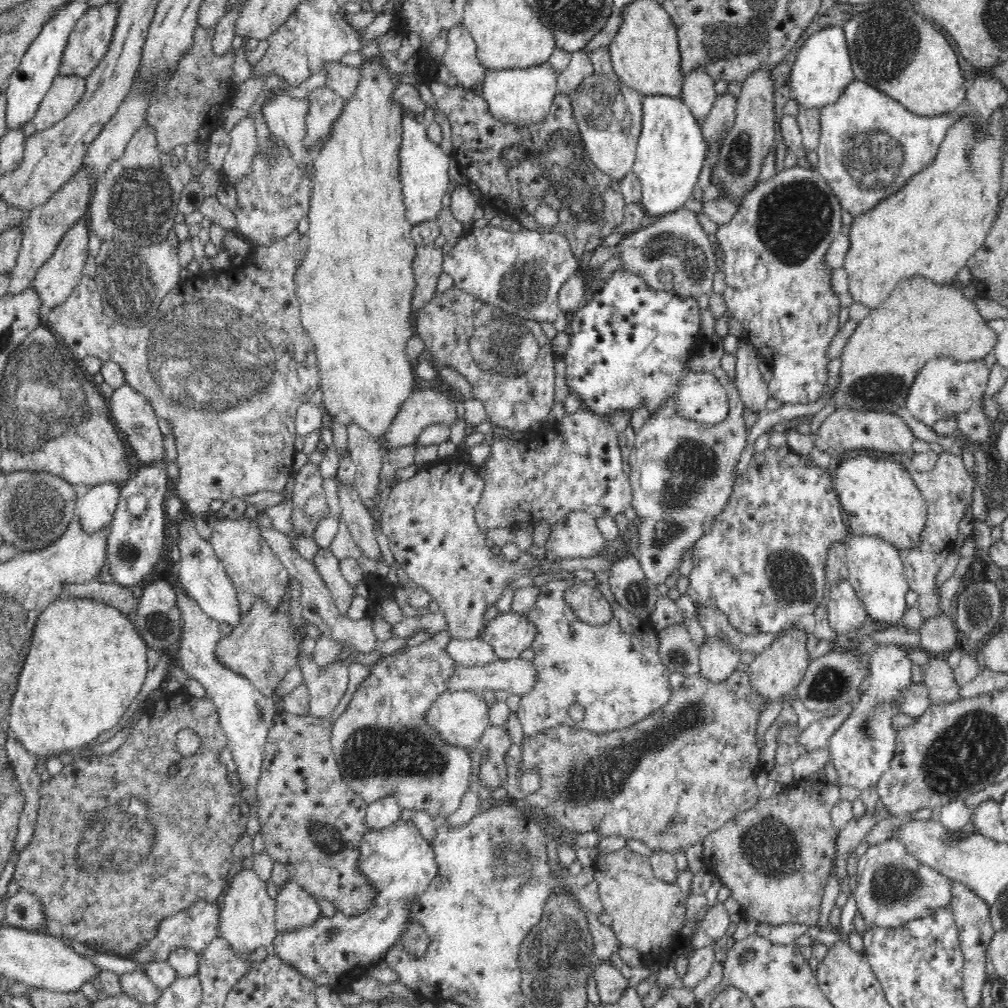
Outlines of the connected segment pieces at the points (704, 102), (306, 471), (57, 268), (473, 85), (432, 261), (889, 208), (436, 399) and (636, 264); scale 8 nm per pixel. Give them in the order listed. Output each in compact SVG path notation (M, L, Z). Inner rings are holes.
M702 67L695 69L684 77L681 88L681 98L700 124L710 114L712 104L717 97L714 91L715 81L707 74Z
M306 463L295 472L291 520L298 536L312 536L318 522L329 515L328 502L322 489L319 465Z
M88 214L83 218L80 218L66 234L64 238L60 240L58 248L56 248L54 254L50 256L50 259L38 270L34 281L31 286L36 295L40 297L42 301L42 308L39 314L39 318L42 325L46 324L46 316L51 309L60 307L74 291L74 288L78 286L80 280L83 278L83 269L88 257Z
M460 24L451 28L442 57L443 64L459 86L471 90L482 87L487 70L478 61L476 43L466 27Z
M417 245L412 264L415 274L415 292L413 293L413 311L420 311L427 306L437 294L437 283L440 274L443 274L442 249L434 245Z
M1002 109L996 110L986 127L984 140L975 138L975 122L965 115L948 128L938 146L936 158L904 184L896 194L884 198L868 212L853 217L849 231L850 248L843 267L848 275L852 300L869 309L878 309L892 294L901 279L923 277L932 283L946 285L955 282L970 257L984 244L999 211L1000 179L1002 176L1002 146L1006 144L1006 119Z
M435 386L430 390L416 389L404 404L401 405L401 410L398 412L396 419L392 421L390 428L386 430L384 447L386 447L386 450L395 450L396 448L416 443L419 434L428 425L444 423L451 426L457 419L456 406L446 389L439 386Z
M689 209L663 215L659 221L633 231L615 246L598 247L590 258L589 268L598 269L612 256L619 256L626 273L644 278L650 289L656 292L670 292L676 297L700 297L713 294L716 280L717 261L710 260L712 239L698 223L697 214Z

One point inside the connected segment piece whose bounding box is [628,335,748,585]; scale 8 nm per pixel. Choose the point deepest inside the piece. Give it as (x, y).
(682, 472)

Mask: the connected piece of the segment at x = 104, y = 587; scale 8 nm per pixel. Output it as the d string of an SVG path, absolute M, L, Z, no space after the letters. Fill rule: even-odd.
M97 579L82 584L69 582L64 586L63 592L67 597L100 600L129 617L132 617L138 608L138 599L134 597L132 590L116 582L102 583Z

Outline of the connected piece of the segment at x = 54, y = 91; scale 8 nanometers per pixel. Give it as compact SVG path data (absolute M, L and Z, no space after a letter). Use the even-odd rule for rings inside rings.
M56 76L50 90L40 102L33 118L35 130L42 132L59 122L84 96L86 81L79 76Z

